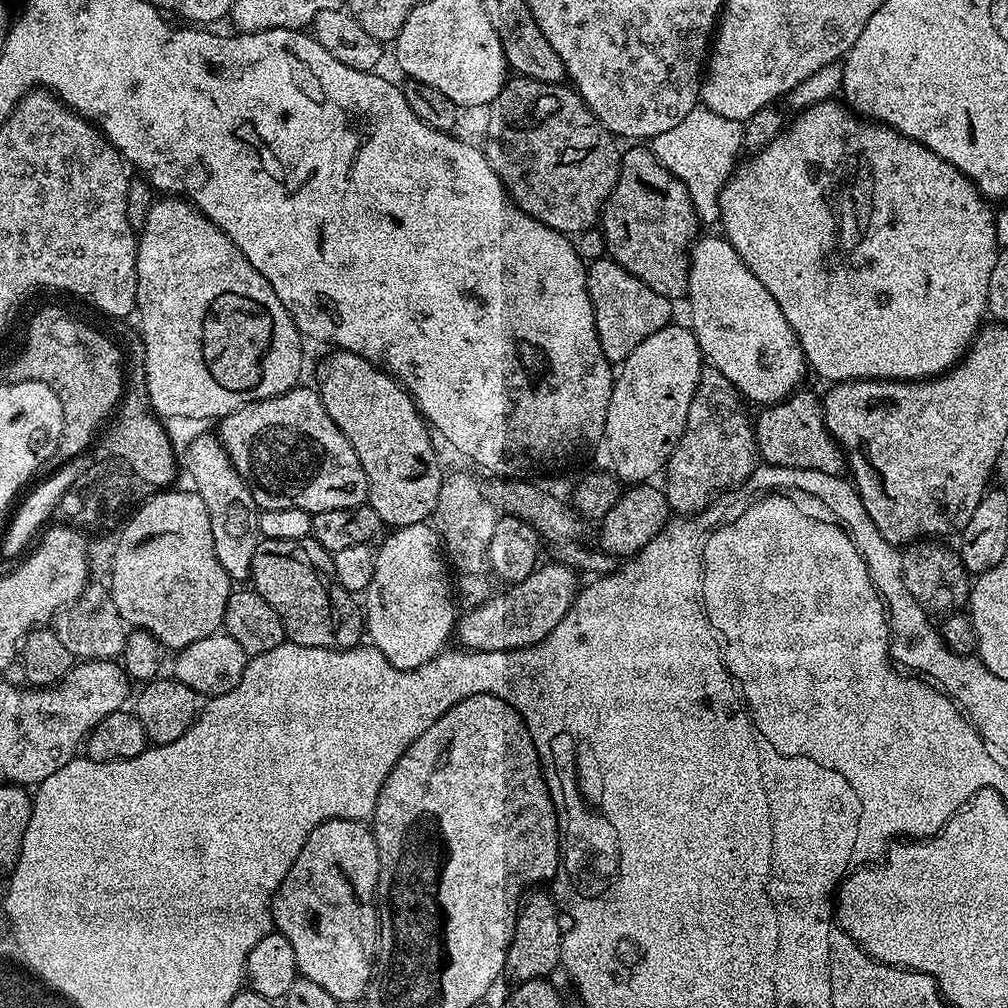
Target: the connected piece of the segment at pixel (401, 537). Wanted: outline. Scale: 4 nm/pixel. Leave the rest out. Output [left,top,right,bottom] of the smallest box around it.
[366,523,458,672]

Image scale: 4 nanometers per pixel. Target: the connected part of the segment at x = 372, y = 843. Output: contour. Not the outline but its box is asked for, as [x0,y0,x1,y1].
[270,820,380,1003]

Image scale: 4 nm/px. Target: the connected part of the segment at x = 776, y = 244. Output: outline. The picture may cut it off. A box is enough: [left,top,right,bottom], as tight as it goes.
[719,99,998,382]

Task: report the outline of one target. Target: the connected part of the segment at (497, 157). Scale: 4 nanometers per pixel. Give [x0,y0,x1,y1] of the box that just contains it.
[482,76,622,234]

